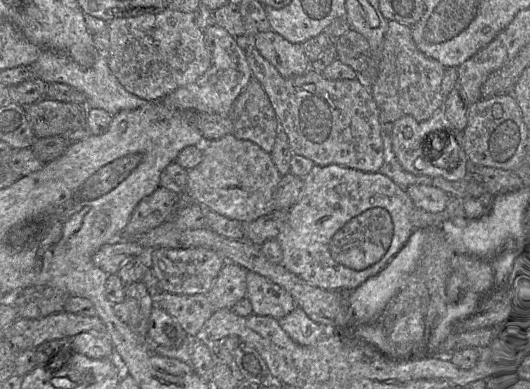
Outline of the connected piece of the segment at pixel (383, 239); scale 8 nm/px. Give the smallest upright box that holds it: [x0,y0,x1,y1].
[277,164,415,292]

